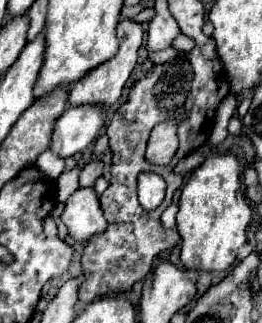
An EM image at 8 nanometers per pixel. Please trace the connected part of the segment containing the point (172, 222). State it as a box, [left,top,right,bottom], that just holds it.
[161,204,177,230]

